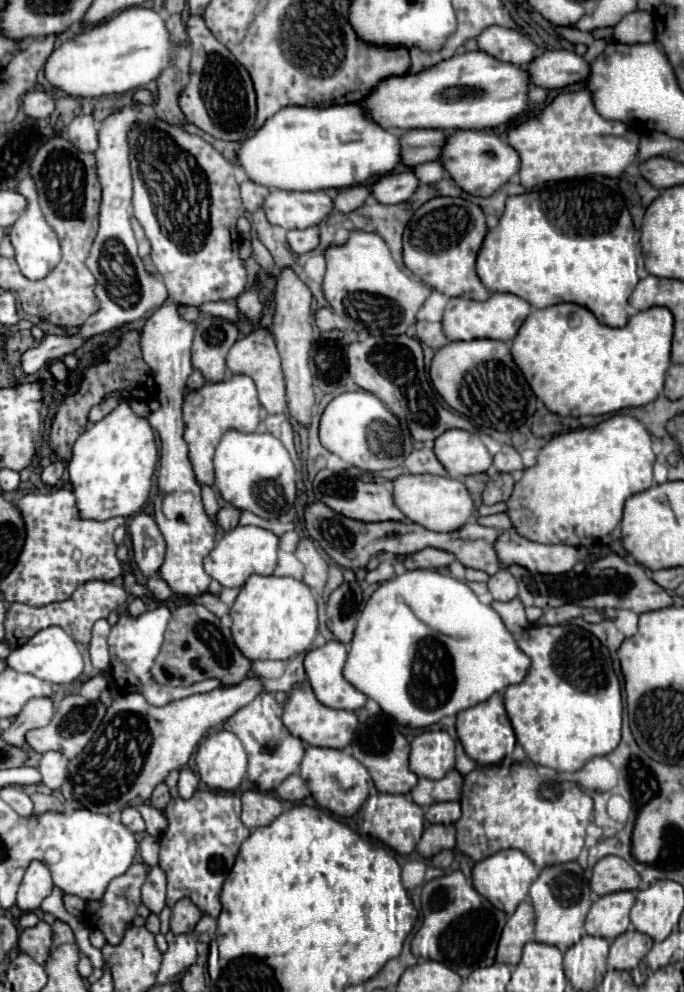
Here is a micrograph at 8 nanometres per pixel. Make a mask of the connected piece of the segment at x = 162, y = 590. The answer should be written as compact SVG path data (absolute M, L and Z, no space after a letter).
M156 575L156 577L150 577L150 593L156 597L156 599L160 599L160 601L164 601L164 599L168 599L170 595L172 595L172 591L170 591L170 587Z

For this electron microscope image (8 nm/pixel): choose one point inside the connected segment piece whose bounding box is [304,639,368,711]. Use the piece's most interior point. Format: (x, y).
(324, 665)

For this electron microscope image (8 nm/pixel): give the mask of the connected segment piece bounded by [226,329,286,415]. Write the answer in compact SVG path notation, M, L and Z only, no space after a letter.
M256 329L248 337L236 341L226 357L226 365L228 365L230 373L234 373L234 375L242 373L242 375L248 375L254 379L260 405L266 409L268 415L286 411L286 383L284 383L284 375L282 375L282 367L280 367L280 355L276 351L274 337L270 335L270 331Z

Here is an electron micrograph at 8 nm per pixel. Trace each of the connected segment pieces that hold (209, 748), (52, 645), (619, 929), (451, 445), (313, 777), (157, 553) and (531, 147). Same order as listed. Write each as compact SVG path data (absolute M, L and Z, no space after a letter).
M220 729L206 735L194 759L200 779L210 789L234 791L240 787L246 773L246 751L234 733Z
M48 627L48 629L40 631L40 633L36 633L22 647L16 647L8 655L6 665L16 669L16 671L34 673L36 677L40 677L44 681L50 681L50 683L72 683L74 679L78 679L78 675L84 669L84 661L80 657L80 651L78 651L76 643L60 627Z
M616 891L600 897L586 917L586 933L604 939L616 939L630 925L630 909L636 903L632 891Z
M452 429L440 435L436 439L434 453L440 463L444 463L444 469L450 473L450 477L486 473L492 465L492 455L482 439L462 429Z
M306 747L306 753L300 765L300 775L302 779L306 779L306 785L312 797L316 799L316 803L340 817L354 815L360 809L360 805L366 801L370 787L372 787L368 769L360 761L352 759L352 755L348 755L342 749Z
M136 513L128 527L132 547L134 547L134 561L142 569L144 575L156 575L162 561L166 543L156 525L156 521L148 513Z
M590 91L558 93L538 117L532 117L508 131L508 143L520 155L520 185L532 189L548 181L562 181L586 175L620 177L622 171L634 163L638 153L638 133L620 123L602 119L594 105Z

